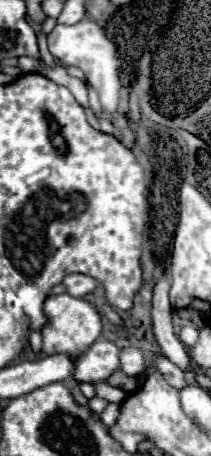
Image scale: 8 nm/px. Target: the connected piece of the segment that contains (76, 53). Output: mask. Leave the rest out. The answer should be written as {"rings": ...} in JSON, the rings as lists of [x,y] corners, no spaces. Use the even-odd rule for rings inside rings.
{"rings":[[[88,18],[84,22],[78,22],[76,26],[56,24],[56,28],[48,34],[48,48],[64,66],[78,66],[80,70],[84,70],[88,86],[92,86],[100,96],[102,110],[112,114],[112,118],[114,118],[114,132],[112,134],[118,140],[122,140],[122,132],[128,128],[128,120],[124,114],[118,112],[118,98],[120,98],[120,88],[122,88],[120,76],[118,76],[120,58],[118,58],[116,46],[106,38],[104,30]]]}

